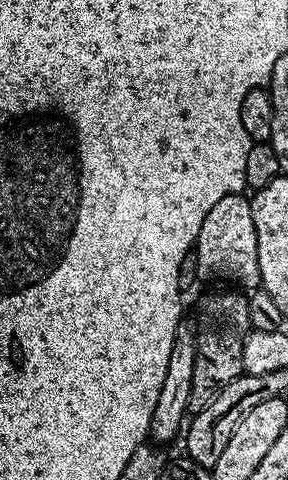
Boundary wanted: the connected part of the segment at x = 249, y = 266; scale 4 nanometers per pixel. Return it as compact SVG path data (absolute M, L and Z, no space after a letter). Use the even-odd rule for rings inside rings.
M229 193L208 211L201 224L194 250L197 254L199 280L205 282L210 279L226 279L248 287L247 289L261 286L256 225L252 220L250 200L245 194Z

